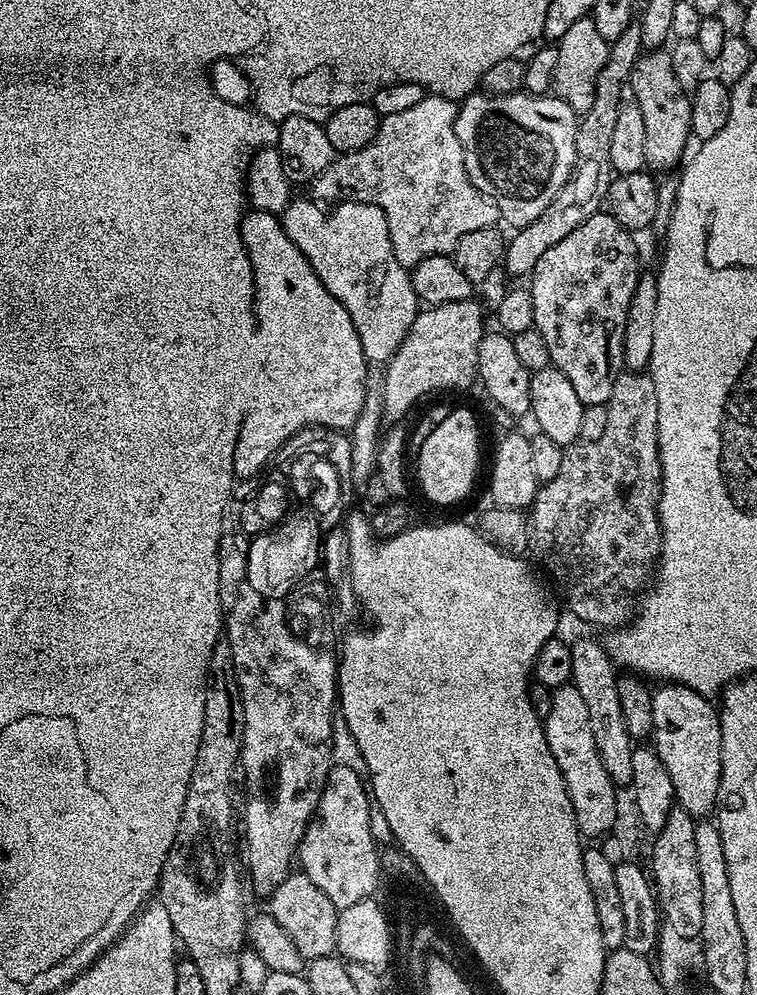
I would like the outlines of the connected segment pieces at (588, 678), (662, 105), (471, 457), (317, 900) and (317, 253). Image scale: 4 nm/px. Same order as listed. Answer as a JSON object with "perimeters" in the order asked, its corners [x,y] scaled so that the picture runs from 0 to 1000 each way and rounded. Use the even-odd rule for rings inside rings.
{"perimeters":[[[[787,643],[754,644],[756,681],[754,686],[769,697],[774,706],[774,715],[779,718],[779,738],[785,738],[785,750],[790,750],[790,762],[795,762],[795,770],[801,778],[815,790],[834,789],[838,782],[838,745],[827,734],[827,726],[822,726],[822,706],[816,697],[814,681],[815,668],[803,659],[803,652]]],[[[852,51],[835,70],[832,87],[838,90],[838,98],[843,103],[843,111],[848,111],[848,123],[853,127],[852,166],[867,175],[886,174],[882,173],[886,169],[897,170],[905,160],[904,152],[909,149],[909,141],[914,137],[914,103],[910,93],[896,86],[896,77],[885,62],[885,51]]],[[[598,409],[548,455],[555,494],[571,507],[602,507],[624,494],[634,470],[634,430],[618,410]]],[[[382,875],[378,883],[353,902],[351,909],[353,916],[367,927],[367,931],[378,935],[378,939],[383,939],[383,947],[394,951],[394,959],[399,959],[403,966],[436,961],[444,957],[446,915],[441,907],[436,907],[436,903],[431,903],[431,898],[425,898],[425,894],[420,894],[420,890],[415,890],[415,886],[404,882],[402,876]]],[[[386,199],[373,212],[373,224],[378,235],[383,235],[383,243],[388,243],[388,247],[394,247],[399,255],[404,255],[425,287],[431,287],[439,298],[452,304],[457,316],[462,316],[468,332],[473,332],[473,340],[481,349],[481,361],[487,367],[507,368],[523,355],[542,328],[550,322],[552,303],[540,270],[531,268],[526,259],[520,259],[520,247],[515,243],[515,231],[510,227],[510,215],[505,215],[498,205],[482,205],[464,199],[453,203],[456,205],[449,205],[432,213],[412,201]]]]}

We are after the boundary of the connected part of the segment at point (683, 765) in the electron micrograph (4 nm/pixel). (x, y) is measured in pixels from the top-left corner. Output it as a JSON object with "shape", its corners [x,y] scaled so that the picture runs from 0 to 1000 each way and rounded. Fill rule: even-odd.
{"shape":[[[877,685],[872,692],[861,695],[861,713],[864,714],[864,730],[860,743],[875,770],[880,770],[880,778],[885,778],[885,786],[890,786],[893,807],[915,822],[935,822],[947,815],[951,803],[951,779],[954,778],[954,734],[951,733],[951,716],[941,709],[942,705],[925,695],[911,693],[905,687]]]}

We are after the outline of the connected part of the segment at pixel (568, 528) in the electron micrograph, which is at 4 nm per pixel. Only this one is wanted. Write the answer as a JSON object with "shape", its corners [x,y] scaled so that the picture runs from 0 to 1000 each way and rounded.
{"shape":[[[824,372],[818,375],[811,384],[811,392],[806,396],[802,404],[803,420],[801,432],[795,435],[795,440],[785,444],[766,442],[760,446],[752,446],[745,450],[742,456],[742,469],[737,472],[737,477],[727,480],[727,484],[713,486],[708,492],[708,502],[700,508],[700,555],[713,562],[713,567],[724,571],[727,578],[734,582],[734,587],[740,590],[740,595],[745,598],[745,603],[750,606],[750,611],[766,623],[773,623],[777,627],[789,627],[793,631],[812,633],[826,626],[836,618],[838,603],[835,607],[834,599],[849,592],[857,586],[863,578],[863,568],[868,566],[872,558],[872,518],[868,509],[872,508],[872,445],[869,444],[869,396],[864,392],[864,384],[860,377],[851,374],[835,374]]]}

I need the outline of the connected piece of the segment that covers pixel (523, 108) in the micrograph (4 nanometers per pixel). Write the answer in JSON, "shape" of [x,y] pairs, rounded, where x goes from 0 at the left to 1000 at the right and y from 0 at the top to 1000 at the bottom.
{"shape":[[[678,94],[614,96],[602,114],[602,134],[610,143],[616,175],[638,197],[645,197],[658,207],[662,218],[676,227],[699,225],[732,203],[761,166],[761,127],[764,115],[733,94],[700,96]]]}

